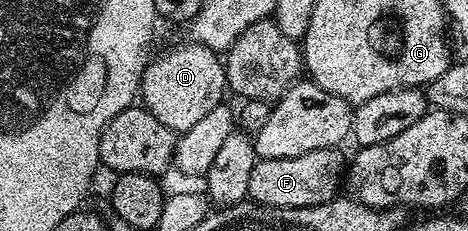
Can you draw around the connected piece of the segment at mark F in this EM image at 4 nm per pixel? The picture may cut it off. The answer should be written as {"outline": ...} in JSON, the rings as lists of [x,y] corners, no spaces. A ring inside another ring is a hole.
{"outline":[[[321,148],[313,152],[305,152],[305,156],[289,156],[285,160],[276,158],[259,158],[253,168],[253,176],[249,176],[249,188],[247,198],[258,202],[260,206],[272,206],[273,208],[305,208],[332,202],[340,193],[339,181],[345,178],[344,151],[339,148]]]}

